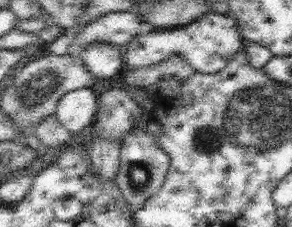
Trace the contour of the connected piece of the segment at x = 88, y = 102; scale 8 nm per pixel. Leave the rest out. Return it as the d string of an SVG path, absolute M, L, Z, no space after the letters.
M92 87L67 93L60 101L57 116L72 132L82 131L92 125L94 115L99 115L98 99Z

